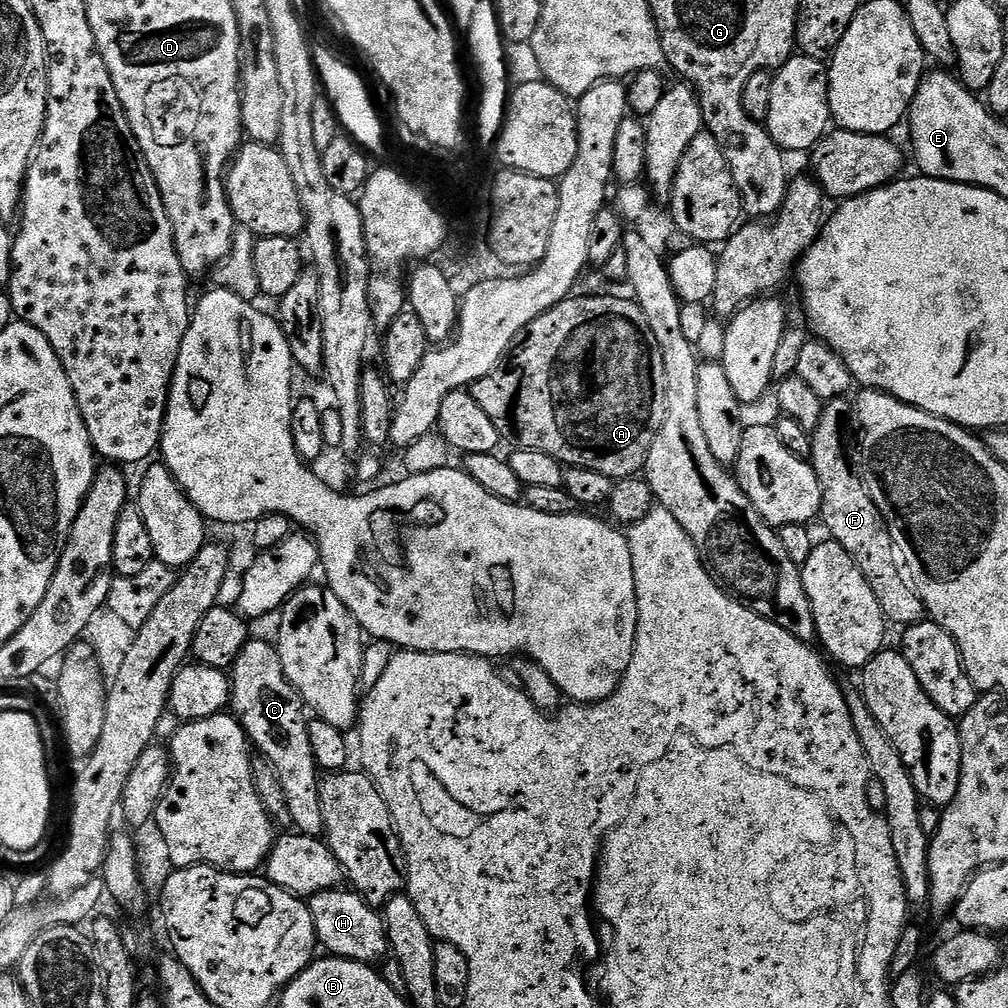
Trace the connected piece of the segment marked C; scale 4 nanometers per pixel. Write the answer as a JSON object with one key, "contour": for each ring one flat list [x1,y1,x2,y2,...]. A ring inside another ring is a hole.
{"contour":[[249,639,248,644,238,654,230,669,230,712,239,720,248,735,251,747,256,748,261,757,274,766,282,790,286,790,286,802,290,806,291,827,305,836,320,836,324,831,322,805,319,802,319,786,322,779,316,767,314,750,310,750,310,734,306,708,300,695,292,689,292,684,282,670,275,647,267,640]]}

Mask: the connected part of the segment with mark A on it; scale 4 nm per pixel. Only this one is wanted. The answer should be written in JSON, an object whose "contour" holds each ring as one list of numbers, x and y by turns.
{"contour":[[580,296,558,302,546,314,534,318,530,326,526,326,514,338,514,342,508,348,508,353,476,384,471,385,470,391,474,402,486,410,486,418,494,422,505,441,508,440,517,449,526,451,540,451,548,454,550,458,559,460,564,466,570,468,585,468,586,470,598,470,598,474,606,474,614,482,627,480,643,473,644,463,648,457,650,446,662,426,662,418,666,418,666,378,662,374,662,354,658,350,658,342,654,342,654,334,650,334,650,326,642,314,642,310,635,300,620,296]]}

